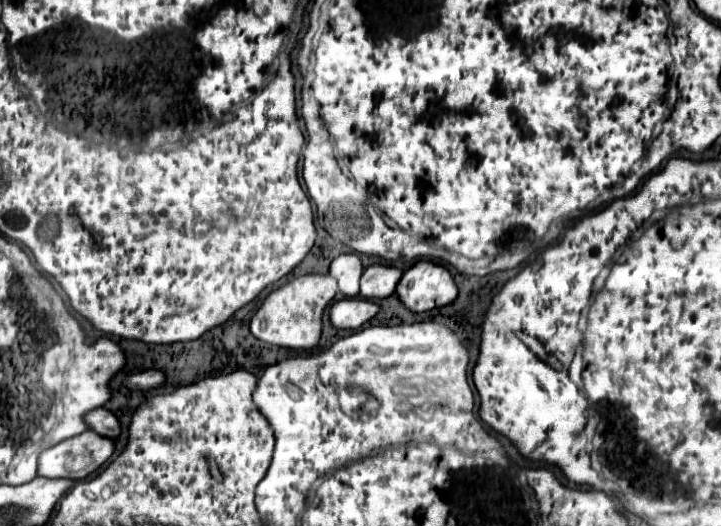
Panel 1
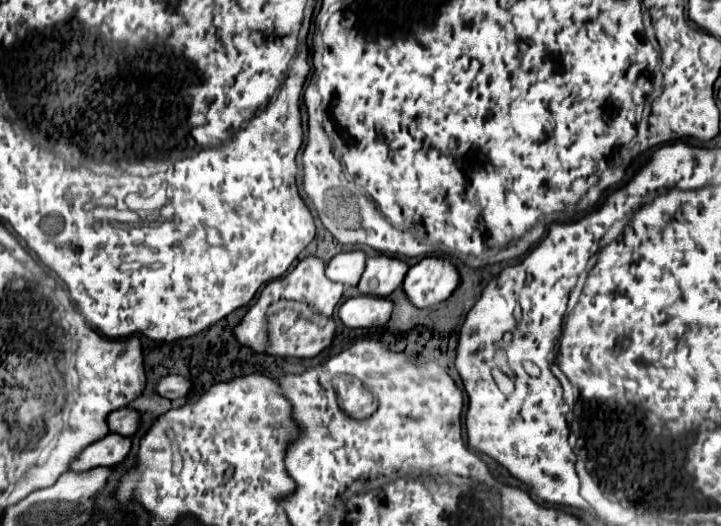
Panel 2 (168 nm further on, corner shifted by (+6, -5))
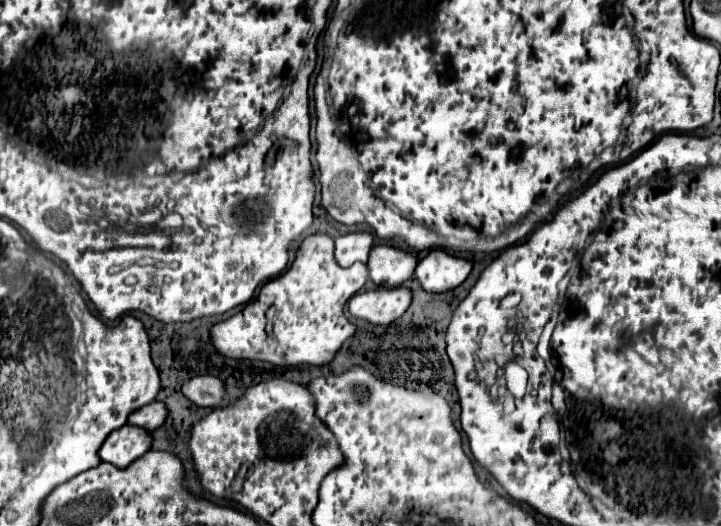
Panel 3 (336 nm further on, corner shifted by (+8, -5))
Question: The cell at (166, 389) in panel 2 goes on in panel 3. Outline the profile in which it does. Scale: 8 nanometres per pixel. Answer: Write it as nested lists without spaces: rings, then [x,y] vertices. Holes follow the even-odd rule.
[[[195,376],[181,386],[181,392],[197,406],[217,406],[223,398],[223,382],[215,376]]]

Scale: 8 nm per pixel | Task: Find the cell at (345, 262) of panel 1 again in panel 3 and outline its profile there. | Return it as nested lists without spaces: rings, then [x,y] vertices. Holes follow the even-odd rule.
[[[369,232],[339,236],[335,240],[335,260],[341,268],[349,268],[355,262],[367,264],[371,246],[373,246],[373,236]]]

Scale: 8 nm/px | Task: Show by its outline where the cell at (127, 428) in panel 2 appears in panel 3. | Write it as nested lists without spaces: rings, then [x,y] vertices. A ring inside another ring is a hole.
[[[151,402],[151,404],[131,412],[127,418],[127,424],[139,426],[139,428],[145,428],[151,432],[157,426],[161,426],[165,422],[165,418],[167,418],[167,408],[161,402]]]

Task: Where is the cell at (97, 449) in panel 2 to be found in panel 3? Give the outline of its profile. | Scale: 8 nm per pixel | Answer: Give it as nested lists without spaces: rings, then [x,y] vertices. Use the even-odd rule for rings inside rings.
[[[121,426],[109,434],[109,438],[99,448],[99,458],[113,466],[125,468],[151,448],[151,436],[147,430],[137,426]]]

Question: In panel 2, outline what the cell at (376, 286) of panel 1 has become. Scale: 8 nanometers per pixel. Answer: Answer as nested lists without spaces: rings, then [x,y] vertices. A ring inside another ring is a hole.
[[[385,254],[371,256],[367,258],[367,268],[357,288],[361,290],[361,294],[385,298],[403,284],[407,270],[409,266],[399,258],[391,258]]]

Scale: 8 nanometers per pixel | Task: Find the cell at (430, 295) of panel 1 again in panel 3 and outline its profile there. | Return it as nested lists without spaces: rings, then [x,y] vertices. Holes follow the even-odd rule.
[[[431,250],[415,270],[415,278],[429,294],[441,294],[457,288],[471,272],[471,262],[455,258],[443,250]]]

